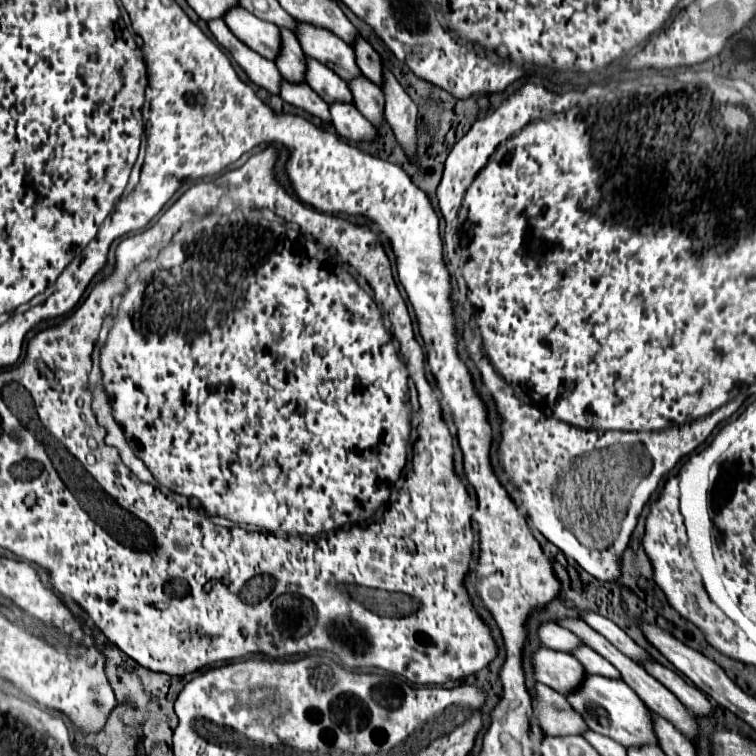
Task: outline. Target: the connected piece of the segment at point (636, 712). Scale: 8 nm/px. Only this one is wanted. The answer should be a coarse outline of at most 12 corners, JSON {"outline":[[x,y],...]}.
{"outline":[[618,679],[568,695],[588,727],[624,747],[658,745],[652,711]]}

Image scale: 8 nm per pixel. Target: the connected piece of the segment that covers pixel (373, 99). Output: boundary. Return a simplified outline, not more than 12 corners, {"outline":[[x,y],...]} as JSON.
{"outline":[[366,77],[350,81],[354,105],[374,127],[384,123],[382,89]]}

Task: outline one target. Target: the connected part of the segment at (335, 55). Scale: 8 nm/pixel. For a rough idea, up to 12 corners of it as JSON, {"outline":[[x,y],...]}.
{"outline":[[298,23],[306,55],[350,81],[362,75],[354,49],[334,33]]}

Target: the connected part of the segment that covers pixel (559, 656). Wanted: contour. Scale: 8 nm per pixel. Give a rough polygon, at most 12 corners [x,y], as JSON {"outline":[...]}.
{"outline":[[548,647],[534,653],[536,679],[562,695],[582,683],[574,655]]}

